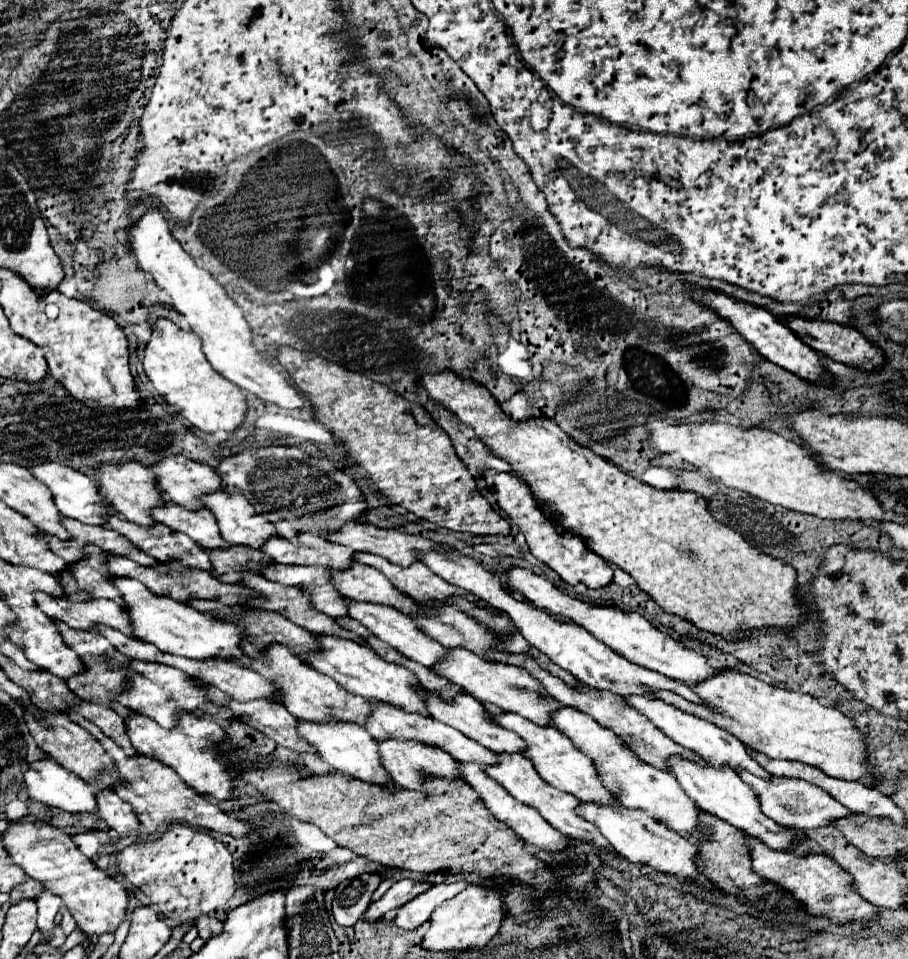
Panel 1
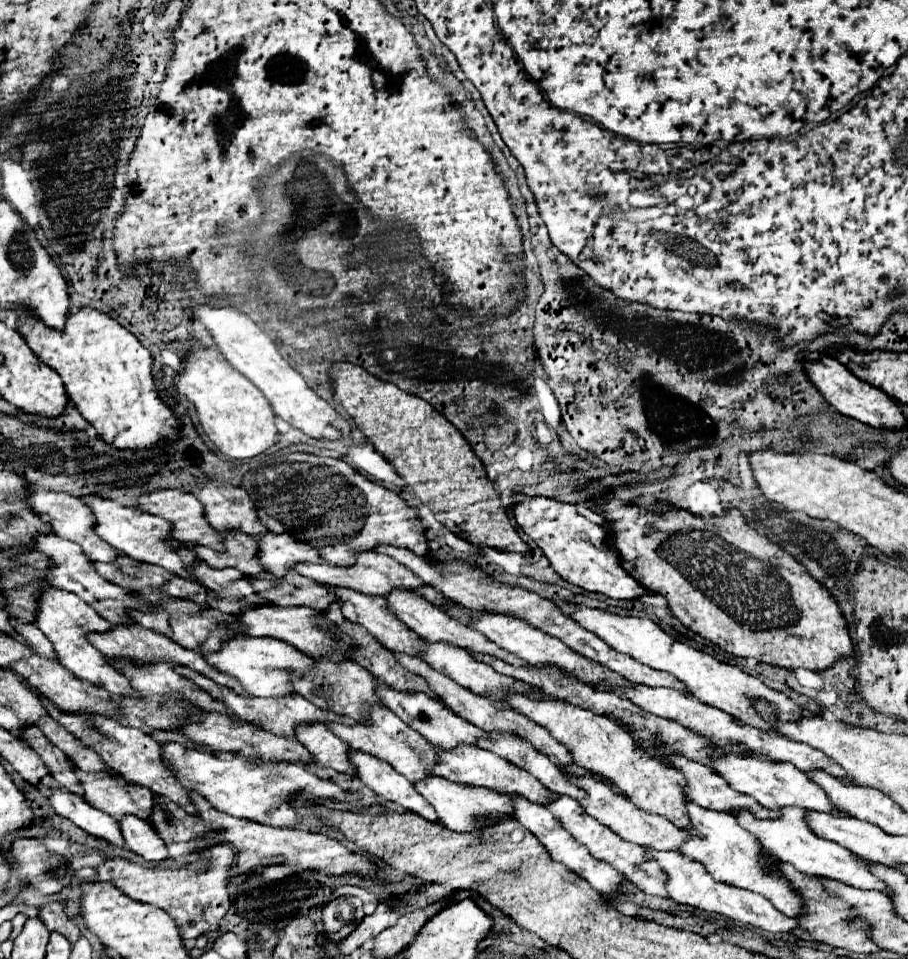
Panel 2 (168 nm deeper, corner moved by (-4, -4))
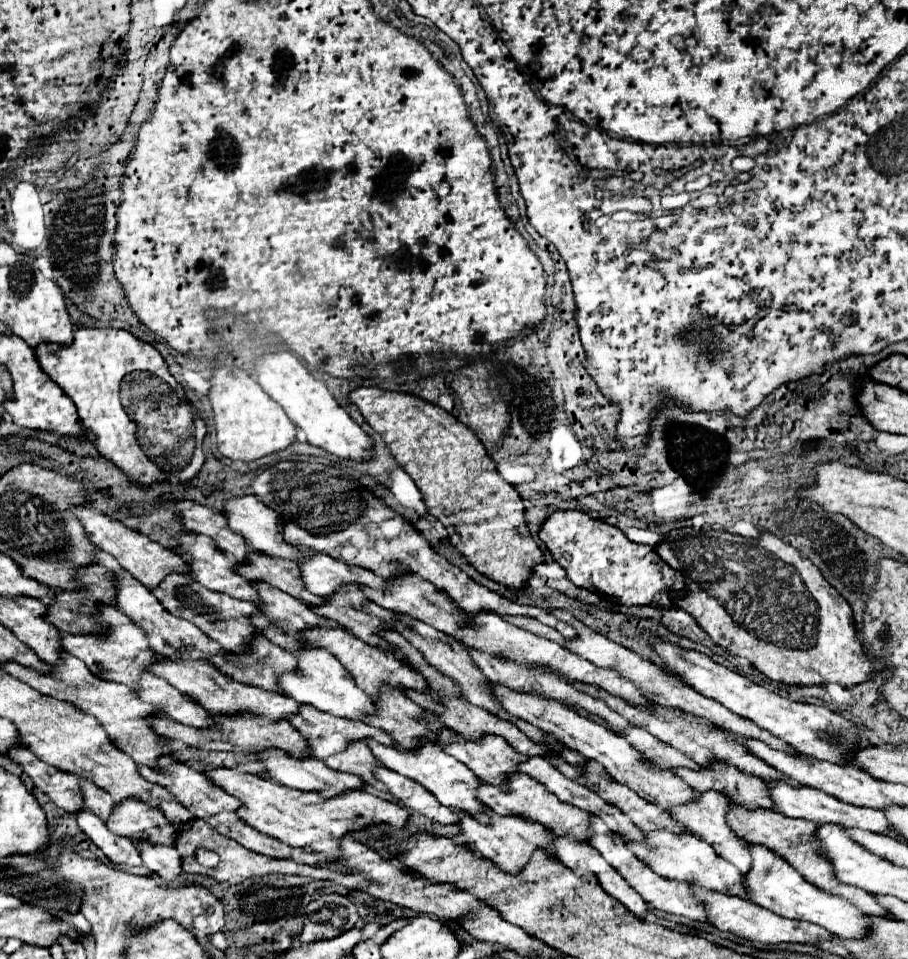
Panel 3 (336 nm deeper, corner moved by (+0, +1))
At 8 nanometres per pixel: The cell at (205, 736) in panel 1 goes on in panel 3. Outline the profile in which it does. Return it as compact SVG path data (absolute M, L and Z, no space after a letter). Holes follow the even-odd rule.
M206 766L206 776L238 798L242 806L238 808L238 816L256 828L262 834L274 836L288 846L312 846L314 852L328 854L330 858L338 856L338 838L346 832L362 830L364 826L388 822L394 828L402 828L408 820L408 810L400 808L398 804L386 802L378 796L372 796L364 790L350 790L346 794L338 794L334 798L322 798L318 792L304 792L304 790L290 790L288 786L276 784L270 778L262 778L248 772L238 772L236 768L212 768Z

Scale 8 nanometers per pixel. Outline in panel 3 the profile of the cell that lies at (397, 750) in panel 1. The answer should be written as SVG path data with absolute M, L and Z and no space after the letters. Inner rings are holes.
M484 806L484 814L490 818L490 822L482 824L464 810L454 810L454 812L458 814L458 828L460 828L456 840L468 842L476 854L496 862L506 872L518 872L530 860L530 854L536 848L544 848L548 850L548 854L554 854L550 850L550 836L544 832L544 826L530 822L530 818L522 818L522 814L500 816L500 814L494 814L488 806Z

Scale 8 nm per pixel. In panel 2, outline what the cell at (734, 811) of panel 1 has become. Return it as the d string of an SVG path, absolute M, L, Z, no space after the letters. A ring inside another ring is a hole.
M784 807L780 813L782 813L780 819L762 821L762 819L754 819L748 811L738 811L736 821L740 827L746 827L750 833L754 833L768 851L772 851L774 855L780 857L780 861L794 865L802 873L812 873L812 875L826 877L826 879L838 879L856 889L876 889L876 891L888 889L886 883L880 881L876 875L872 875L870 867L866 863L858 861L858 857L852 851L846 851L844 847L840 847L834 841L818 837L806 821L806 811L794 809L794 807L790 807L790 809Z

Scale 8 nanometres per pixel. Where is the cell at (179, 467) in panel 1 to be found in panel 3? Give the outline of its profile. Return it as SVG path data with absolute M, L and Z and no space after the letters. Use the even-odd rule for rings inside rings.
M234 496L234 498L226 500L224 514L226 514L230 528L234 528L236 534L242 534L242 538L246 538L246 544L250 546L250 550L256 550L262 554L272 554L278 558L288 558L288 560L298 558L298 554L300 554L298 546L286 544L282 538L282 520L276 516L274 510L270 510L266 504L262 504L256 496Z

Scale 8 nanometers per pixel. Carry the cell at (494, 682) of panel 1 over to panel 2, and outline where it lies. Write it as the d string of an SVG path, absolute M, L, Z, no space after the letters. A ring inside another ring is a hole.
M510 695L508 703L512 703L512 707L522 715L534 719L536 723L542 723L542 727L546 727L560 743L566 743L566 747L570 747L570 753L574 755L574 759L578 759L578 763L582 763L582 767L610 779L624 795L632 799L638 809L666 817L676 827L692 831L692 823L686 811L686 777L676 769L662 765L658 757L650 757L648 753L636 749L630 733L618 723L602 715L570 707L568 703L558 703L548 695L538 701L526 695Z

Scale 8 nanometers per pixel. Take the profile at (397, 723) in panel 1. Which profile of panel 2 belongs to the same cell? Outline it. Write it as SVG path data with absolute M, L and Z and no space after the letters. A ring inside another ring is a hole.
M462 745L462 747L456 747L454 751L438 749L438 753L442 755L442 759L440 759L438 767L434 767L436 775L446 777L454 783L472 785L472 787L486 787L486 789L502 793L502 795L520 795L520 797L528 799L530 803L538 803L538 805L548 805L556 797L556 793L552 793L542 783L538 783L538 779L534 779L528 771L522 771L522 769L514 767L512 763L508 763L506 759L502 759L490 751L484 751L480 747Z

